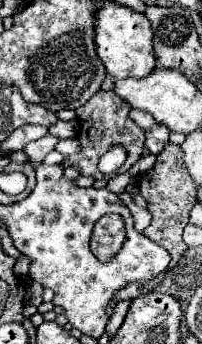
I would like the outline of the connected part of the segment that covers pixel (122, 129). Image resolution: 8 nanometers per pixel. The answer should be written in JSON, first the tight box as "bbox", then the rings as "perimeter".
{"bbox":[62,91,144,179],"perimeter":[[[98,91],[98,95],[94,95],[94,99],[90,99],[86,105],[78,107],[76,109],[76,123],[78,123],[78,129],[76,129],[76,139],[80,141],[80,151],[62,159],[62,167],[76,167],[80,171],[80,175],[88,175],[88,177],[94,177],[94,179],[112,179],[116,175],[102,175],[98,171],[98,159],[100,155],[104,155],[110,145],[124,145],[126,151],[128,151],[128,159],[126,163],[120,167],[120,175],[126,173],[140,157],[142,157],[142,151],[144,151],[144,131],[130,119],[130,105],[126,101],[122,101],[118,95],[114,95],[112,91]]]}

